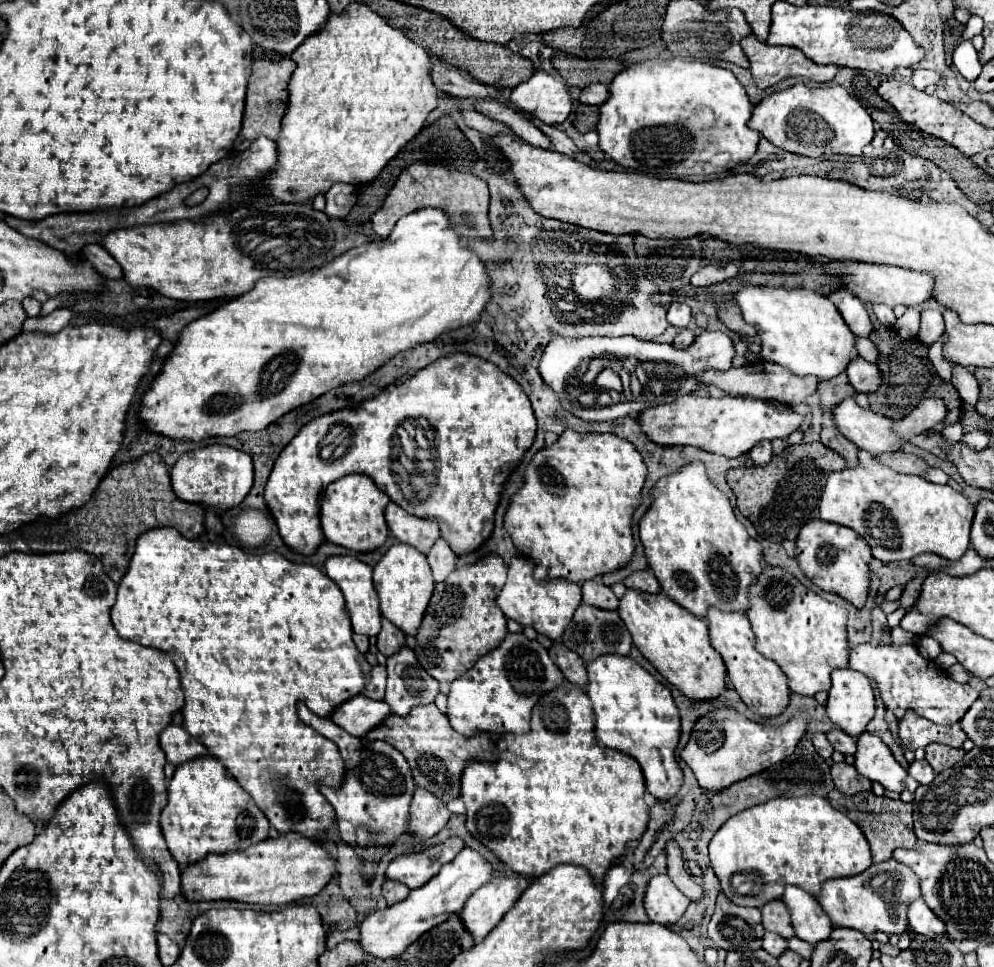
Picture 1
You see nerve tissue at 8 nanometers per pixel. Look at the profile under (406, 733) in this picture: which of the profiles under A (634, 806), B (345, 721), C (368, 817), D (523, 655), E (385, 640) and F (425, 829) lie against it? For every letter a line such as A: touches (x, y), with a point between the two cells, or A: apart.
A: touches (476, 760)
B: touches (376, 725)
C: touches (402, 754)
D: touches (465, 734)
E: apart
F: touches (432, 793)

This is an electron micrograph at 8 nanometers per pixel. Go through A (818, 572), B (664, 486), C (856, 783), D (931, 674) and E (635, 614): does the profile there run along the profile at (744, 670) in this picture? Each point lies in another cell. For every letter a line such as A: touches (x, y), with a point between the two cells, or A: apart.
A: apart
B: touches (721, 609)
C: apart
D: apart
E: touches (716, 651)

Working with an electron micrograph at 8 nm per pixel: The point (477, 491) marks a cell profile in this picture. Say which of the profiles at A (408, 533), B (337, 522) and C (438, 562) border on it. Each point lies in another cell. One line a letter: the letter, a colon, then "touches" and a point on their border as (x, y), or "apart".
A: touches (417, 516)
B: touches (338, 479)
C: touches (449, 545)

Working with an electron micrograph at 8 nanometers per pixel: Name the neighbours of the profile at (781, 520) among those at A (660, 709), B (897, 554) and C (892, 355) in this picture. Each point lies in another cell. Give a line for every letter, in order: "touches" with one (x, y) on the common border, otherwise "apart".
A: apart
B: touches (823, 488)
C: apart

